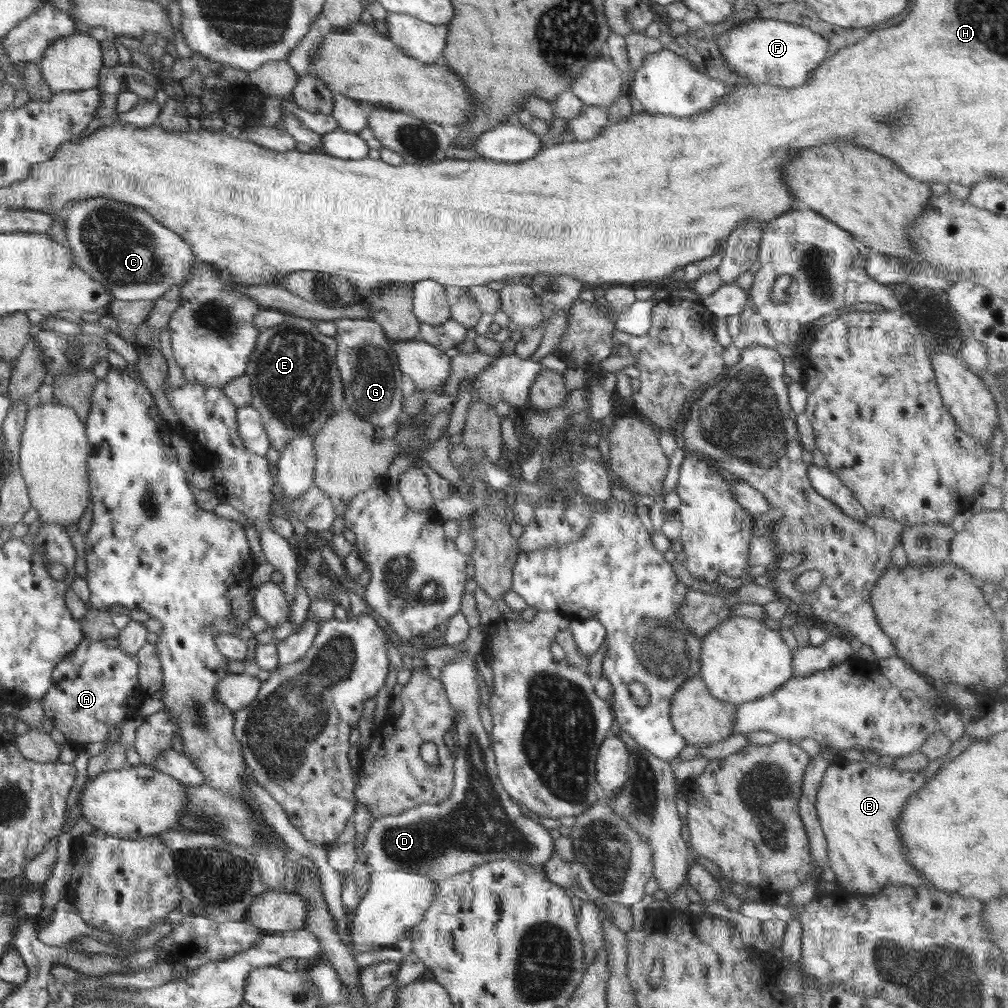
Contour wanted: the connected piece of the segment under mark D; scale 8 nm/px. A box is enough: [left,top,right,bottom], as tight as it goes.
[363,650,554,881]

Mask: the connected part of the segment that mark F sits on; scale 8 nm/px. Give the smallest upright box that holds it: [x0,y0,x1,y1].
[720,19,830,88]

